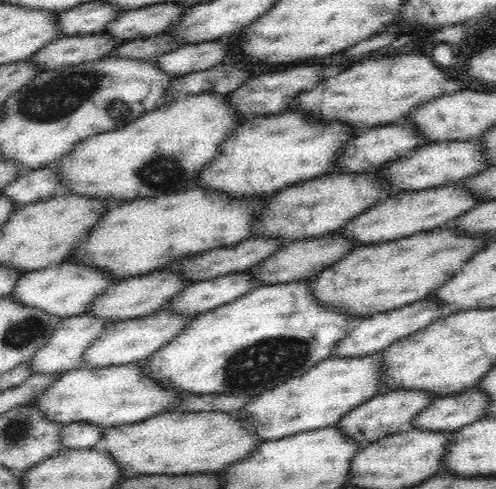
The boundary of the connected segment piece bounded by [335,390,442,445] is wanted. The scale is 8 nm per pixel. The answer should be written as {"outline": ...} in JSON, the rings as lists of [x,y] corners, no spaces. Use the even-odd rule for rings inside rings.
{"outline":[[[393,390],[383,396],[376,396],[369,402],[360,404],[356,408],[352,408],[344,418],[336,422],[336,428],[340,428],[343,434],[356,441],[362,442],[364,445],[376,442],[388,435],[401,433],[405,429],[413,429],[412,420],[424,410],[428,408],[428,404],[442,397],[433,396],[424,390]]]}

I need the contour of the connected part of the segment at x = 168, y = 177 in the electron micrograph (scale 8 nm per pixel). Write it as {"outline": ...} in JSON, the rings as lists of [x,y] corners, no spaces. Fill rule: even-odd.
{"outline":[[[208,93],[171,100],[124,128],[82,140],[48,167],[58,171],[64,194],[106,199],[113,204],[185,191],[194,185],[198,172],[217,158],[224,140],[249,118],[236,113],[226,98]]]}

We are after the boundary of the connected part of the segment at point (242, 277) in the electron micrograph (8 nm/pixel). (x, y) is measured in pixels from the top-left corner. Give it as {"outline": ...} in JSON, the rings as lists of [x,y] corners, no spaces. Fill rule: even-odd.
{"outline":[[[248,271],[217,276],[191,284],[163,308],[182,315],[204,313],[228,304],[257,287],[252,273]]]}

